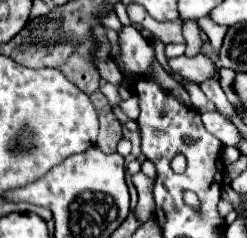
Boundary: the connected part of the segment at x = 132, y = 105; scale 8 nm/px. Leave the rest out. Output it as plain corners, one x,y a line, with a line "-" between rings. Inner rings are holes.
132,94
130,98
125,101
122,101
119,104
122,111
131,119
137,120
140,110
139,110
139,103
138,98
135,94
-
127,102
127,111
125,110
125,103

